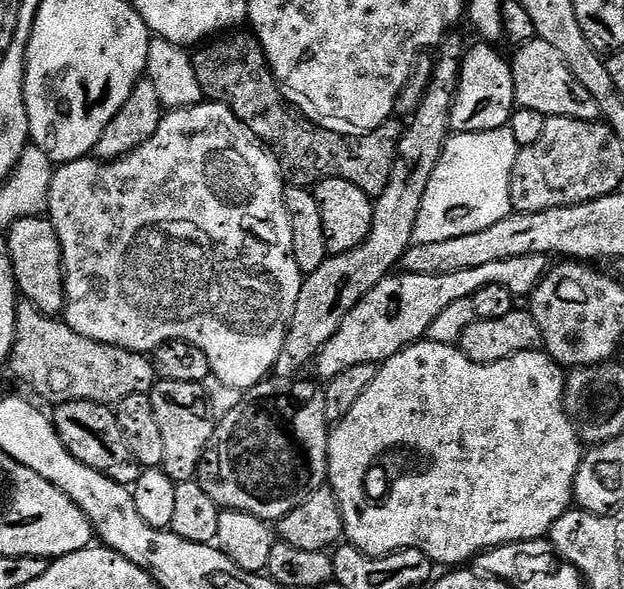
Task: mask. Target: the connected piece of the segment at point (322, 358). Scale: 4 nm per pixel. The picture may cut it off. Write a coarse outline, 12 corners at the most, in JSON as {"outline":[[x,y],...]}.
{"outline":[[549,258],[382,278],[317,355],[324,380],[382,364],[489,284],[535,293]]}

